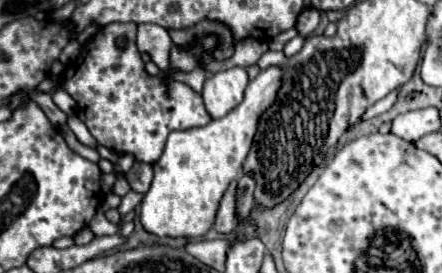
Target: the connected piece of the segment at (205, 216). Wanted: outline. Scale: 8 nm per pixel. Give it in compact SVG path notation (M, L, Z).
M269 66L261 70L245 90L245 100L227 116L211 120L205 126L175 130L167 138L163 156L153 164L153 182L141 202L141 224L155 236L199 238L215 222L219 200L233 180L239 178L243 162L253 144L261 114L275 102L283 84L283 68Z

